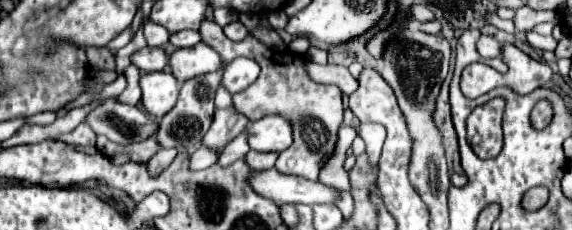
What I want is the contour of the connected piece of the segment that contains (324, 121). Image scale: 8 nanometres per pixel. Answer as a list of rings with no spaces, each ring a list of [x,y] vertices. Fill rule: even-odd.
[[[208,19],[200,27],[200,35],[206,45],[214,47],[220,53],[224,63],[232,61],[234,57],[244,55],[244,57],[252,57],[262,67],[260,77],[254,81],[254,85],[232,95],[234,107],[240,113],[244,113],[250,121],[262,119],[264,115],[270,115],[270,113],[280,113],[280,115],[288,117],[294,127],[294,143],[286,151],[280,153],[280,157],[276,161],[276,169],[280,173],[298,175],[298,177],[316,181],[320,169],[326,163],[326,157],[330,157],[336,149],[338,129],[344,121],[342,91],[336,85],[318,85],[318,83],[310,81],[304,71],[304,59],[306,59],[304,55],[276,53],[270,47],[262,45],[252,35],[246,37],[244,41],[234,43],[222,33],[222,27],[216,27]]]

